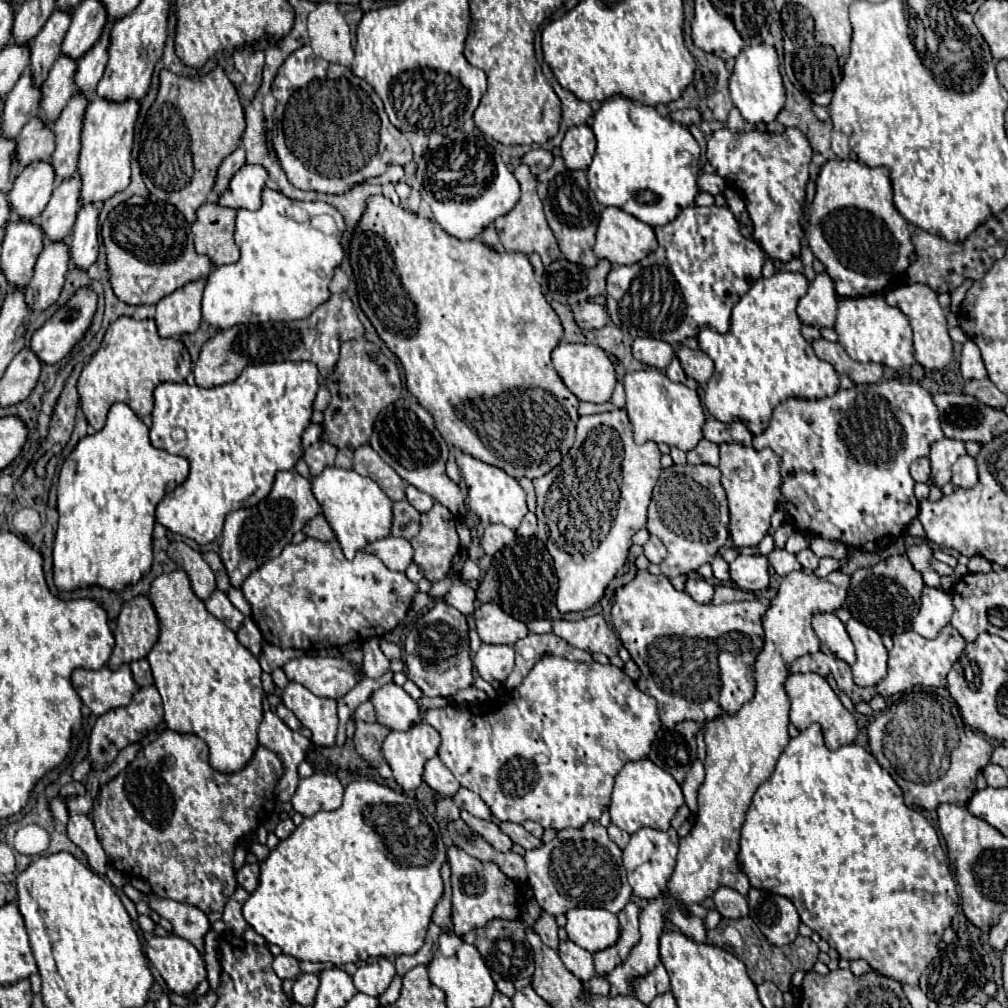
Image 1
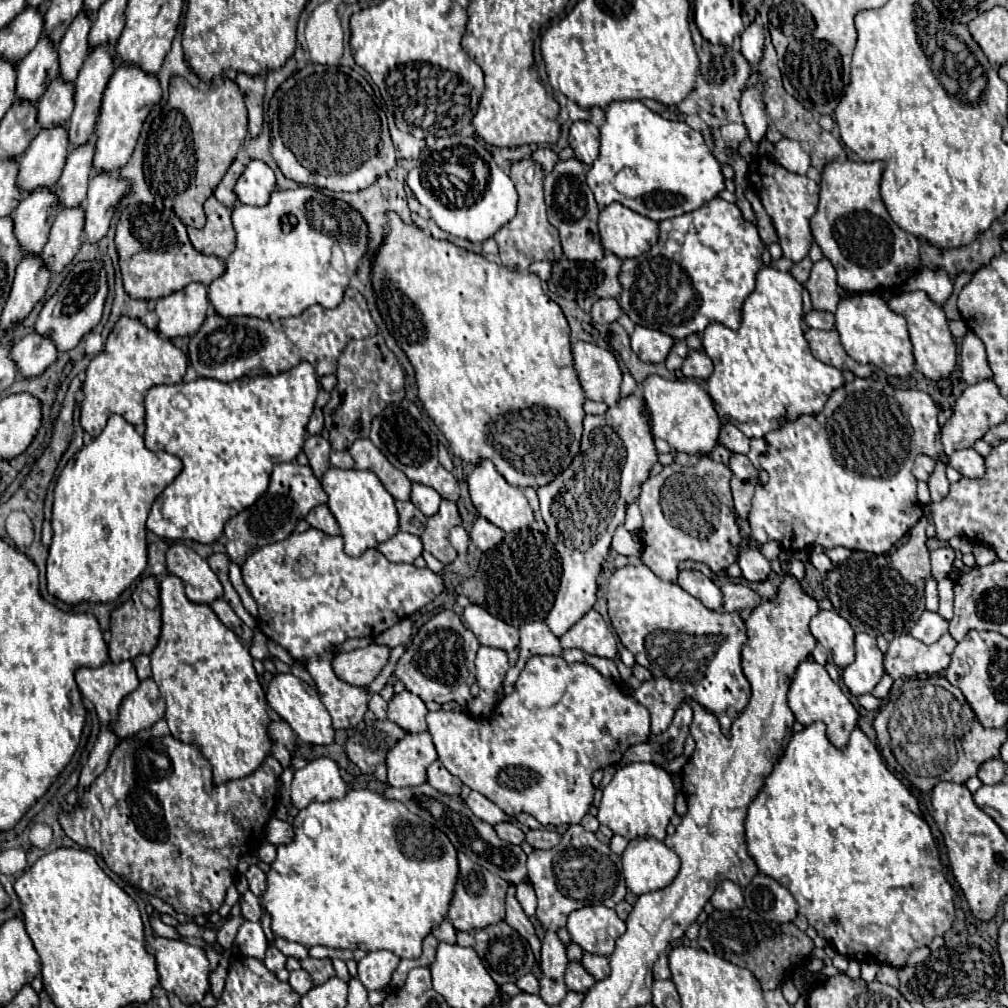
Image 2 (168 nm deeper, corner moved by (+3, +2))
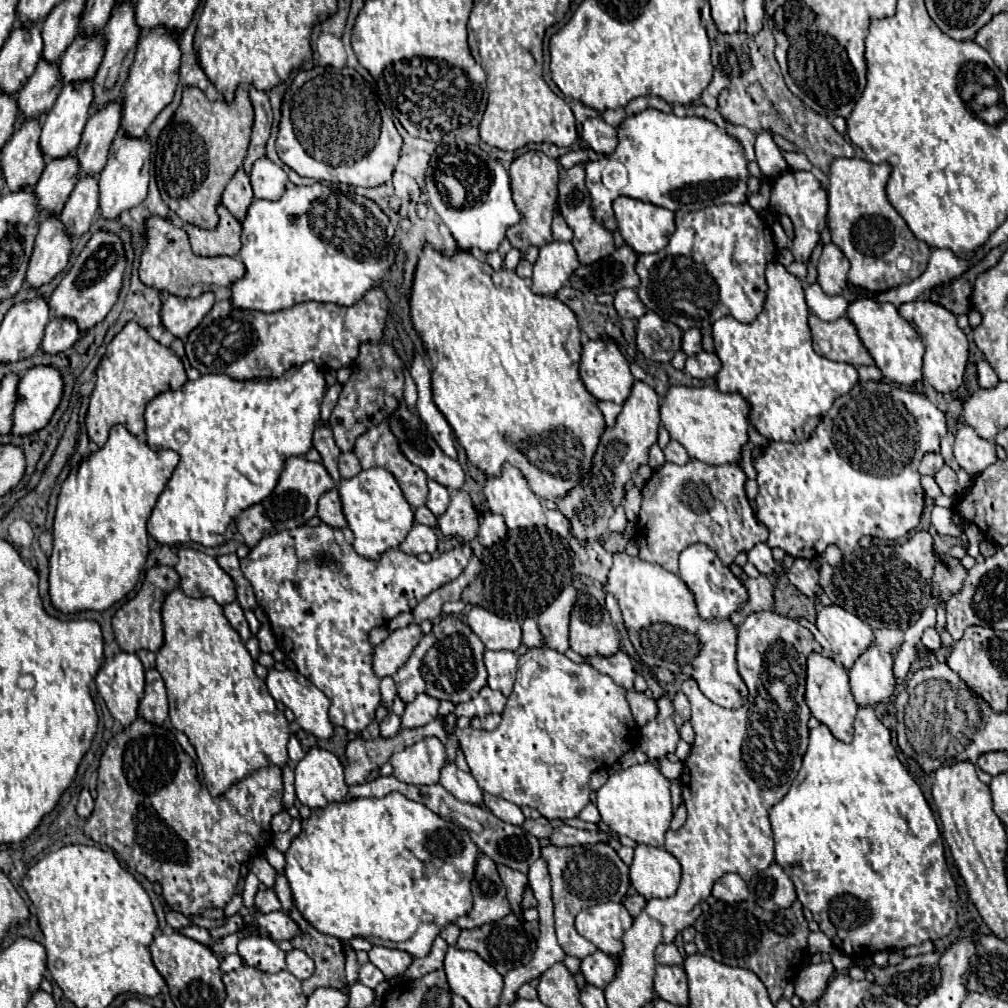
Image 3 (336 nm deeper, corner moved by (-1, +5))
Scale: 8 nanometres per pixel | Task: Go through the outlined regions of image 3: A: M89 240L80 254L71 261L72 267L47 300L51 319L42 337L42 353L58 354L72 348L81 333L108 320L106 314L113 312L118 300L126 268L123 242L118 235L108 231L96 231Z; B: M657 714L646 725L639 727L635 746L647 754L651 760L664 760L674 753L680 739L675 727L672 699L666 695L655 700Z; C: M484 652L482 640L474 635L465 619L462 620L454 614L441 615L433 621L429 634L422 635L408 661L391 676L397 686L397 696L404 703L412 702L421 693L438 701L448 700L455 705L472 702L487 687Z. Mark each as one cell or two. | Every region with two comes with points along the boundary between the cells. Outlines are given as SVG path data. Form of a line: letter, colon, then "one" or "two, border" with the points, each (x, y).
A: two, border (51, 318), (55, 316), (68, 317), (75, 323), (80, 333)
B: one
C: one

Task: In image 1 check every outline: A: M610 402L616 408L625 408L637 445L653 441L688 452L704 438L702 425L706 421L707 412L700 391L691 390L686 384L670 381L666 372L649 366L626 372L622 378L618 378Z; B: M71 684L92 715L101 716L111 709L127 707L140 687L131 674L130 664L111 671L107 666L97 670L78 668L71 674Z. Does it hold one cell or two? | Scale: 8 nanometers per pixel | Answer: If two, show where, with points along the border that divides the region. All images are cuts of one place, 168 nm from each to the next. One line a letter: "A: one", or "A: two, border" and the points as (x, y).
A: two, border (622, 378), (621, 383), (625, 396), (624, 407)
B: one

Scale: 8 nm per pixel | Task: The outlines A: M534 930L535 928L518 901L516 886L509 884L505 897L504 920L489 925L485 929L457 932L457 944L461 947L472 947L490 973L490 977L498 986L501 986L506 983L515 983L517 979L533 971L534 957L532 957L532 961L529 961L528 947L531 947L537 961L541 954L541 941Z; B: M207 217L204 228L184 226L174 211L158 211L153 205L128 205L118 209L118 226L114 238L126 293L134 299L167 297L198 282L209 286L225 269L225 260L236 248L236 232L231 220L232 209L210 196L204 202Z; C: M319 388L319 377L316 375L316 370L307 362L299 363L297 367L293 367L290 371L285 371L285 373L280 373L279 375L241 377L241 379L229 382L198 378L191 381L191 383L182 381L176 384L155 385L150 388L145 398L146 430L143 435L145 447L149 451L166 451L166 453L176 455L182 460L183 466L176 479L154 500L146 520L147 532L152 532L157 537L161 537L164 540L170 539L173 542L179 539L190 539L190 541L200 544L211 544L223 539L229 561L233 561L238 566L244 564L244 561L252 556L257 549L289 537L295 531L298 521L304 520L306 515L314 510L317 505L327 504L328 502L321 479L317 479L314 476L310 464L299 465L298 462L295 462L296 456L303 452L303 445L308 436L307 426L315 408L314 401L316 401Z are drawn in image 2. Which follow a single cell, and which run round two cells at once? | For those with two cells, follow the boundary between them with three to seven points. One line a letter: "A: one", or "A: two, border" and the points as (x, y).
A: two, border (503, 921), (511, 926), (528, 946)
B: two, border (187, 228), (186, 234), (189, 242), (196, 250), (203, 254), (218, 256), (224, 260)
C: two, border (294, 461), (279, 462), (271, 470), (265, 491), (252, 504), (225, 523), (223, 539)

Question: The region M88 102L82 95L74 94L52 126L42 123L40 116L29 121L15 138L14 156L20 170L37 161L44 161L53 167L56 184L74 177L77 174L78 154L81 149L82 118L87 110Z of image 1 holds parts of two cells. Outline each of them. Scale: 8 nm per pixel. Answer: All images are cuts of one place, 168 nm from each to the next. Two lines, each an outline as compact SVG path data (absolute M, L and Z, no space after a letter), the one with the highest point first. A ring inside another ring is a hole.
M74 94L65 109L62 109L59 118L52 123L54 151L48 163L53 167L56 184L77 174L82 118L88 102L82 95Z
M40 116L29 121L15 138L14 156L20 170L37 161L49 162L53 151L52 126L42 123Z

